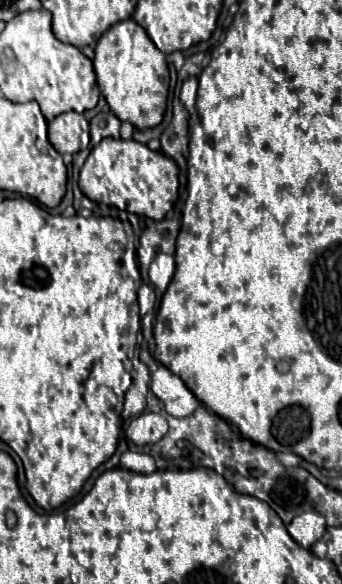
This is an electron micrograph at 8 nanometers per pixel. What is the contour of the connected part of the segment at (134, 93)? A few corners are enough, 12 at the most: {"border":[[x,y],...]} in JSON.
{"border":[[132,18],[94,48],[112,114],[134,128],[162,122],[166,56]]}

